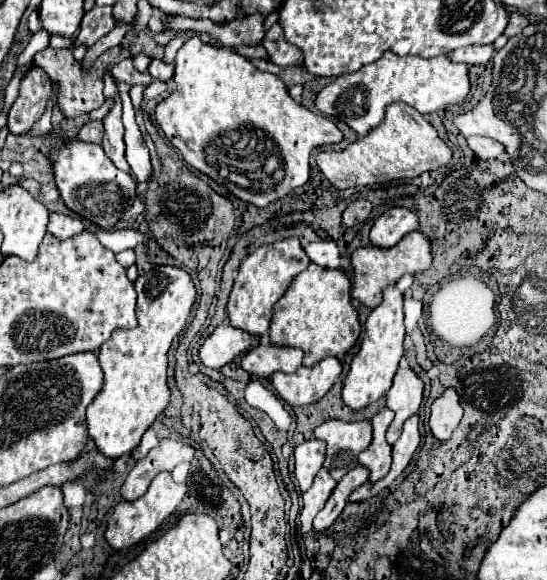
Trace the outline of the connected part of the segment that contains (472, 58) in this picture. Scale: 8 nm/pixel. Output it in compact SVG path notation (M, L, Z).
M488 44L488 46L464 46L464 48L458 48L458 50L454 50L448 58L452 60L452 62L464 62L464 64L468 64L468 66L484 66L484 64L488 64L488 60L492 58L492 54L494 54L494 46L492 44Z

